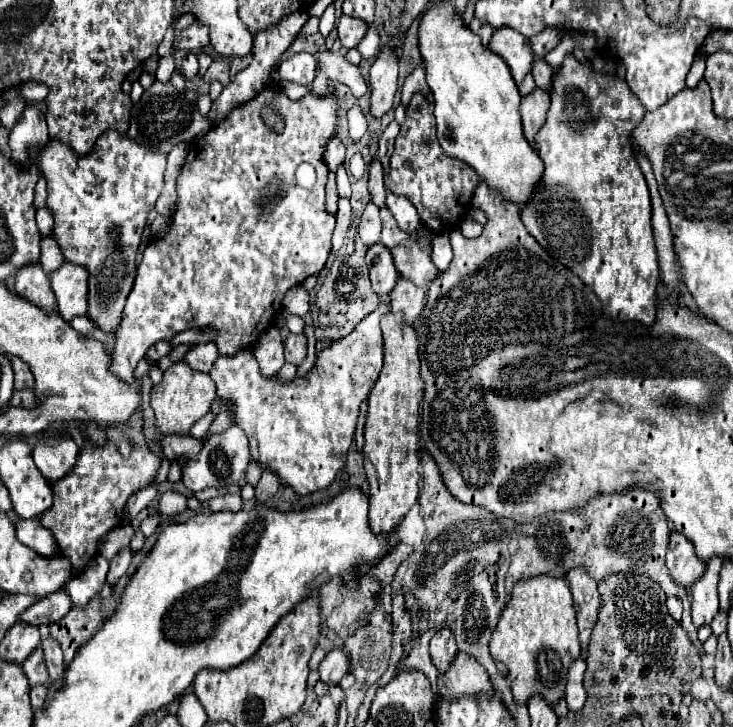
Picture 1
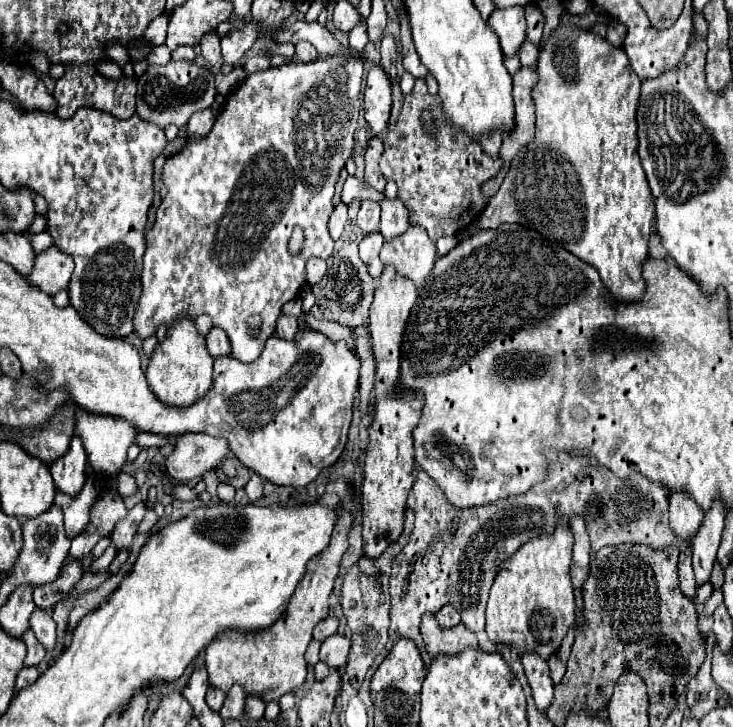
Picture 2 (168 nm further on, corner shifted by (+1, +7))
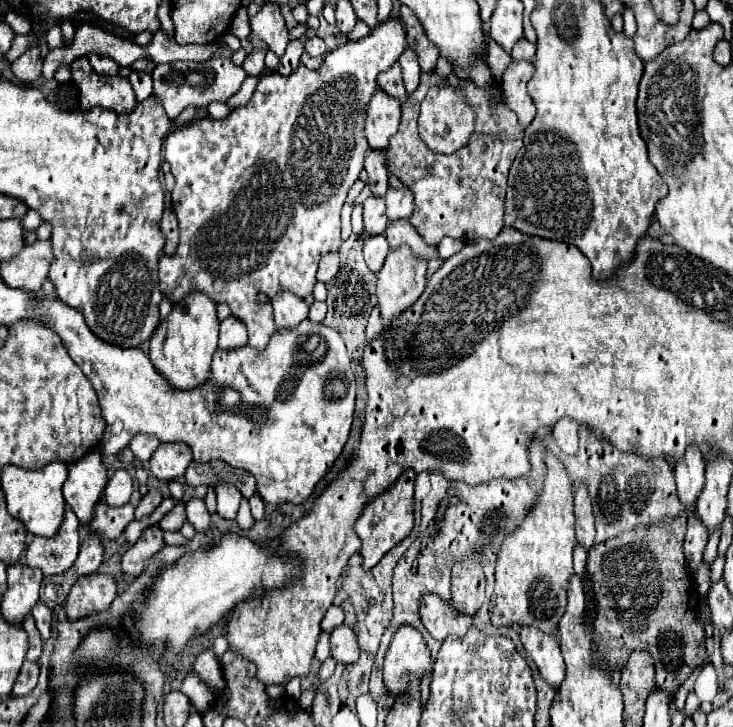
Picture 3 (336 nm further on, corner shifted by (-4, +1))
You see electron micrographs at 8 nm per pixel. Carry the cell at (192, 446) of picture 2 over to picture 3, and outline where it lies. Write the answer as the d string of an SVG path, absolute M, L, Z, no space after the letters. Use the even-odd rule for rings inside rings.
M160 443L150 457L150 471L154 477L164 481L182 479L188 465L192 463L192 451L186 443Z

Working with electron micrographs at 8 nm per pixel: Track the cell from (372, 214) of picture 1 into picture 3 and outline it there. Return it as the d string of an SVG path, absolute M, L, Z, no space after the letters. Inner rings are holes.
M368 197L364 201L364 231L368 235L380 235L386 231L388 219L384 213L384 199L382 197Z

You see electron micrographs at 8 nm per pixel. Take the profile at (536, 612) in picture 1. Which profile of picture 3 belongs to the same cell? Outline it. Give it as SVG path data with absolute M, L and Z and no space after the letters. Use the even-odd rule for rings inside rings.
M546 457L548 473L544 491L528 513L524 523L506 537L500 547L496 563L496 585L490 603L490 621L494 627L538 627L544 633L556 631L568 599L568 583L572 569L574 537L574 487L566 475L562 463L554 457Z

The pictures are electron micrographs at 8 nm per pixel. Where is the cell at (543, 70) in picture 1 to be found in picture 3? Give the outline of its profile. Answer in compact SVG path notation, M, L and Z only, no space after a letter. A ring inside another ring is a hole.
M522 39L514 45L512 49L512 57L514 59L526 59L526 61L532 61L534 59L534 53L536 53L536 45L530 43L528 39Z

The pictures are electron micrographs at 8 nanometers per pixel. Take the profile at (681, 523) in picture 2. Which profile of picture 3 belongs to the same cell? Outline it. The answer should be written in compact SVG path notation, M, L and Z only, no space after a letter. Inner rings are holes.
M690 447L684 455L674 465L676 473L676 487L678 487L678 499L684 505L686 511L694 511L698 495L702 493L704 487L704 459L696 447Z

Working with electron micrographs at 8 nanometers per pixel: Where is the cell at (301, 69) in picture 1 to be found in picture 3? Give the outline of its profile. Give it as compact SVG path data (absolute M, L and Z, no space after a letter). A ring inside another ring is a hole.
M320 37L308 39L308 41L306 41L306 53L308 53L310 57L320 57L320 55L324 55L324 53L326 53L324 41L322 41Z

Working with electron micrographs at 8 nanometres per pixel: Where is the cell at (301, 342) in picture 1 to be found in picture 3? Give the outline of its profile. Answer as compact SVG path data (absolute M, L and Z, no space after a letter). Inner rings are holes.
M284 291L274 297L274 321L278 329L294 329L308 317L308 305L304 299Z

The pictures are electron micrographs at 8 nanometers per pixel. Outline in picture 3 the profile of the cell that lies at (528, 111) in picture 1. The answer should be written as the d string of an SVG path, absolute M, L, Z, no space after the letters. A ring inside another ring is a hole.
M512 61L504 71L500 83L504 101L506 105L510 105L510 111L518 115L518 123L522 129L526 129L536 115L536 107L526 91L526 83L532 79L532 75L534 75L534 65L530 61Z

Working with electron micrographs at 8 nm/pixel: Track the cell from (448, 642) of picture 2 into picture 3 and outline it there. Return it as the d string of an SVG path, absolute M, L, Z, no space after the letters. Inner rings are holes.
M424 595L420 603L420 617L428 633L436 641L444 641L446 637L462 637L472 627L472 617L462 615L450 607L450 603L444 603L438 595Z

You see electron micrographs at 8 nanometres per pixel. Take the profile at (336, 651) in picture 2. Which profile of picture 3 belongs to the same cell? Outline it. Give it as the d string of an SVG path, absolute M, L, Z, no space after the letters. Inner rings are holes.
M342 625L338 629L332 631L330 635L330 647L332 647L332 657L336 659L336 663L342 663L342 665L352 665L354 661L358 661L358 655L360 655L360 649L358 649L358 643L356 643L356 635L350 627Z

